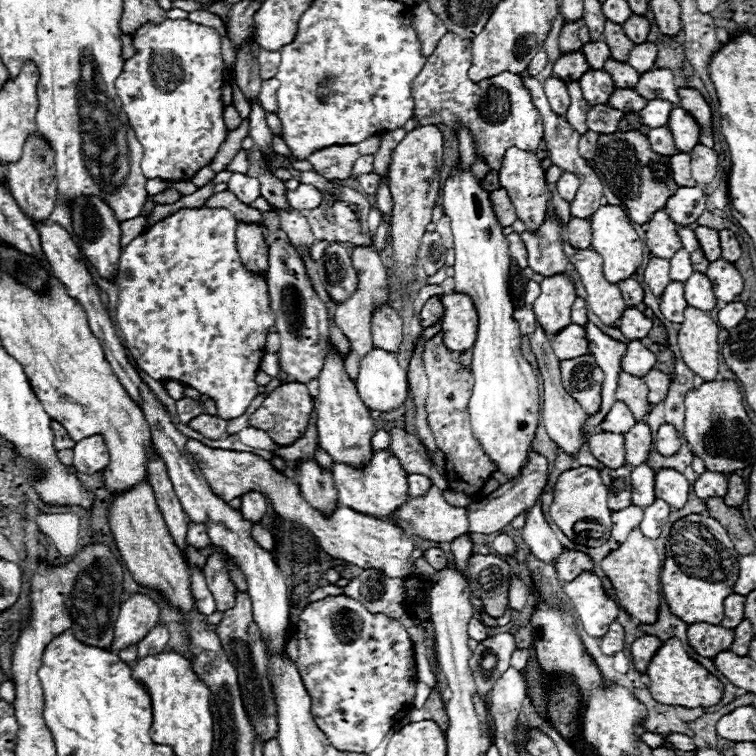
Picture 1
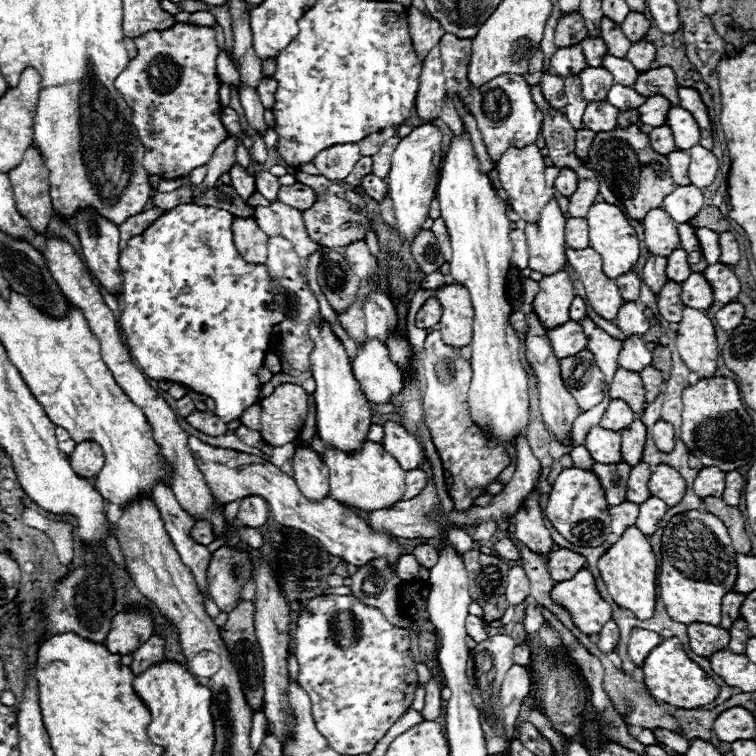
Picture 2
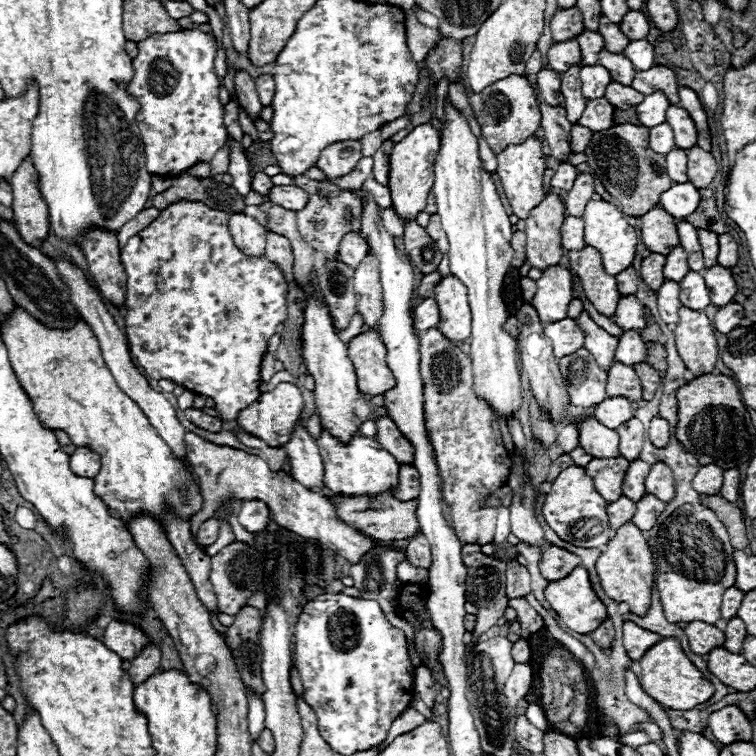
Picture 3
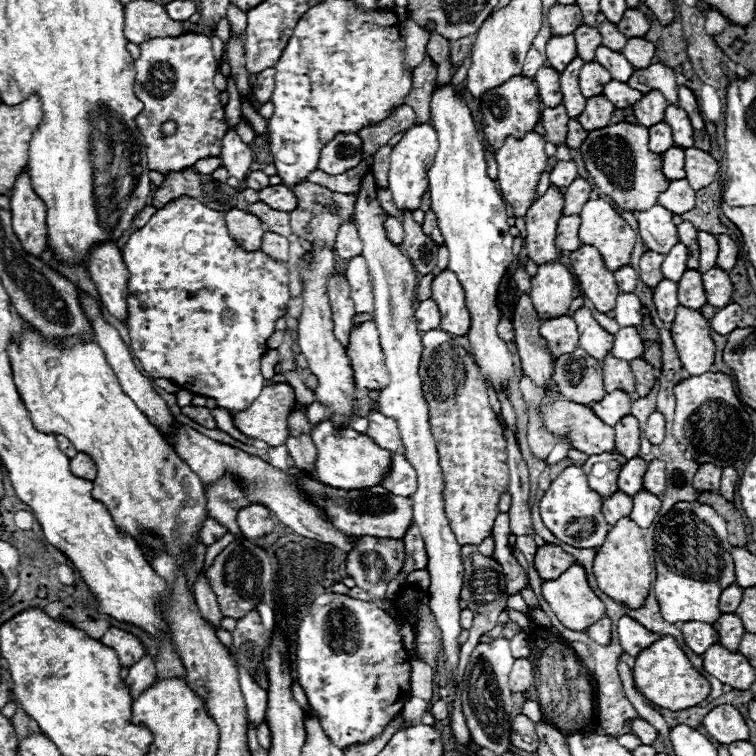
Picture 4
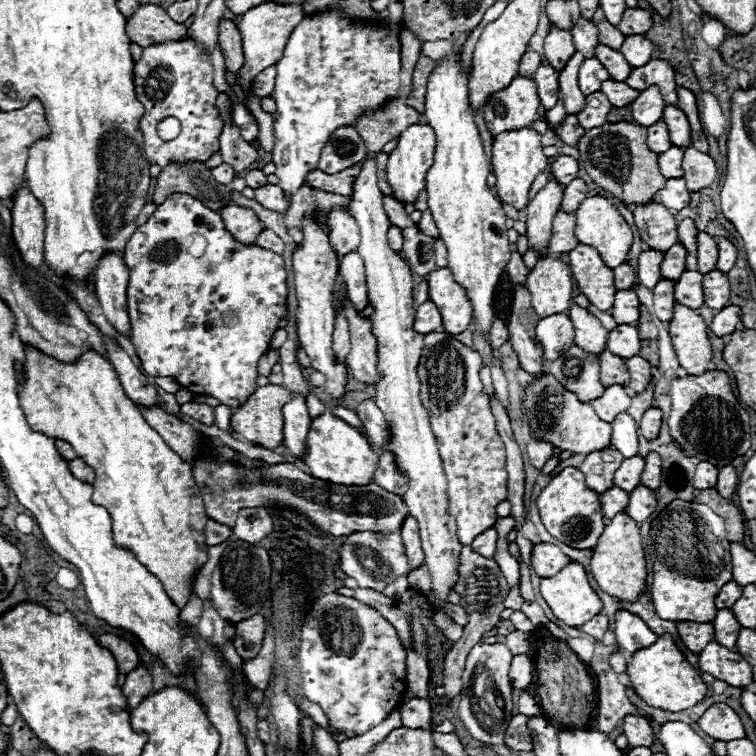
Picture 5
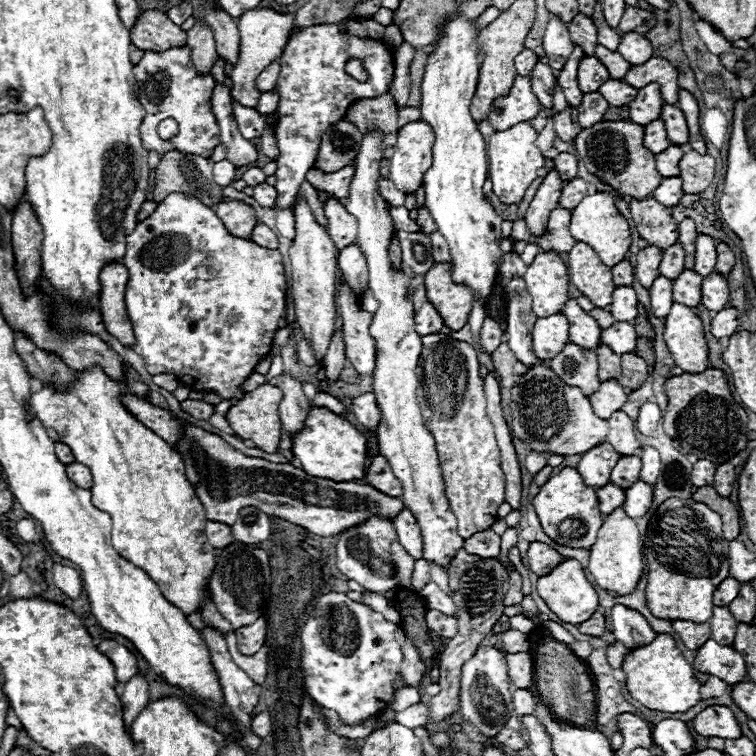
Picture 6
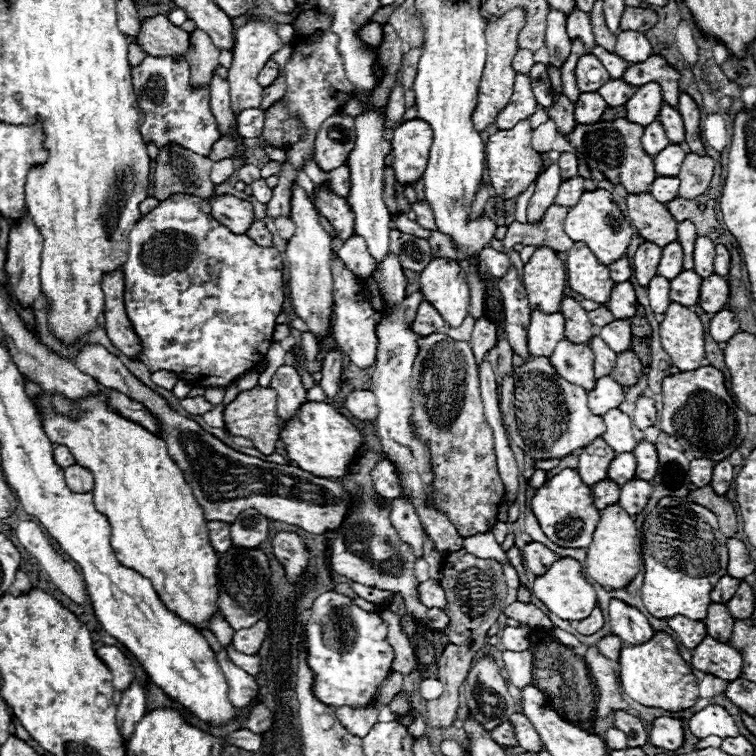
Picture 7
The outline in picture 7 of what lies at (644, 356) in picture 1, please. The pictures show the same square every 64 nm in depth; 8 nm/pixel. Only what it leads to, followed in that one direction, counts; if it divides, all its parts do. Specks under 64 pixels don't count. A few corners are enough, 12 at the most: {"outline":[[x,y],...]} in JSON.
{"outline":[[614,320],[598,336],[616,354],[630,350],[630,320]]}

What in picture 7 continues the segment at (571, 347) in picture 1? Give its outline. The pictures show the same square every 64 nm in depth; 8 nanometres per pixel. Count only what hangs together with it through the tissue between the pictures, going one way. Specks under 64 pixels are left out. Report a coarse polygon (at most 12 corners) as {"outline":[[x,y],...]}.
{"outline":[[532,310],[530,356],[550,356],[564,340],[564,316]]}

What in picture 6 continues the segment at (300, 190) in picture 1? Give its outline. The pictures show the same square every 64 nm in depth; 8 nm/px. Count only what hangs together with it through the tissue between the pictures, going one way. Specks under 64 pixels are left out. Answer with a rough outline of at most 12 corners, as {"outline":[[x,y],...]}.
{"outline":[[254,186],[254,200],[264,208],[276,202],[276,188]]}

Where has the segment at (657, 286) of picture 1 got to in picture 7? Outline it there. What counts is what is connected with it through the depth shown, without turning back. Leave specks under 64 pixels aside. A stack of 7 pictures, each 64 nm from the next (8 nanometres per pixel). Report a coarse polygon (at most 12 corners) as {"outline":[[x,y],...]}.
{"outline":[[640,244],[632,260],[634,278],[646,288],[658,274],[662,248]]}

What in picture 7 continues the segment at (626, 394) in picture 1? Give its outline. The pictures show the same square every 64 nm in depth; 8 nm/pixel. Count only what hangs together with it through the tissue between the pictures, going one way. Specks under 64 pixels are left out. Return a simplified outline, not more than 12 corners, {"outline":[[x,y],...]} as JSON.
{"outline":[[600,336],[588,342],[594,352],[594,376],[608,376],[616,362]]}

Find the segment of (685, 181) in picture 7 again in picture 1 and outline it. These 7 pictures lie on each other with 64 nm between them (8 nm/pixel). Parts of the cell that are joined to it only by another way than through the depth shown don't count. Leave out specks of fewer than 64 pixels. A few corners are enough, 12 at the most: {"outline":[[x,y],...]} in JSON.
{"outline":[[696,144],[688,154],[692,178],[710,184],[718,170],[718,154]]}

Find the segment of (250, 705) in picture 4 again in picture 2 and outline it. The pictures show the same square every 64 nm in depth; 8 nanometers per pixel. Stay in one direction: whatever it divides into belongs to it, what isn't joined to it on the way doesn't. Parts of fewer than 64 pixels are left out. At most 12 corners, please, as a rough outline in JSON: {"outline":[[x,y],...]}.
{"outline":[[262,712],[252,714],[250,742],[254,750],[260,748],[266,718]]}

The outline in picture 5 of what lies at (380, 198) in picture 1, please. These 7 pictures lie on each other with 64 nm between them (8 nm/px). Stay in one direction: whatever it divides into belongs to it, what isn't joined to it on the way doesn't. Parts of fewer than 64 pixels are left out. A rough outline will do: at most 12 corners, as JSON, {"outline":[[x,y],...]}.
{"outline":[[390,226],[388,244],[394,252],[402,250],[402,230]]}

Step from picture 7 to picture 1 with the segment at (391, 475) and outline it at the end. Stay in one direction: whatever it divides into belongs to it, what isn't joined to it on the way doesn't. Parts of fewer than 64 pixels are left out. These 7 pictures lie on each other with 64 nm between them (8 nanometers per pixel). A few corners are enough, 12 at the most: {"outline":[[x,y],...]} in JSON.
{"outline":[[408,474],[410,498],[426,494],[428,476]]}

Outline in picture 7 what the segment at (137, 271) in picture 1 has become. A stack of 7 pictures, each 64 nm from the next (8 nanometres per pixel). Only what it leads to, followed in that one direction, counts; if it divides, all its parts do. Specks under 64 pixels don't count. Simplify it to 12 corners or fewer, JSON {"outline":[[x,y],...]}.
{"outline":[[172,194],[130,232],[126,314],[150,372],[254,370],[282,256]]}

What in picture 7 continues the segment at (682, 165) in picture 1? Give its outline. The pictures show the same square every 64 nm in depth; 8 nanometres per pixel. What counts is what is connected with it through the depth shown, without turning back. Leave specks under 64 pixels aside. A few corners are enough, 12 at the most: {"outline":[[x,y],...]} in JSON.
{"outline":[[668,144],[654,156],[658,176],[678,176],[686,150]]}

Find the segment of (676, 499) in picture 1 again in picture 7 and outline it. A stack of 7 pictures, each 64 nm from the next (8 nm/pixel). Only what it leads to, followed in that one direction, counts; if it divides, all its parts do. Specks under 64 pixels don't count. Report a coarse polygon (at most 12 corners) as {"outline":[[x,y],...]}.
{"outline":[[640,440],[636,456],[636,476],[652,482],[658,472],[656,446]]}

